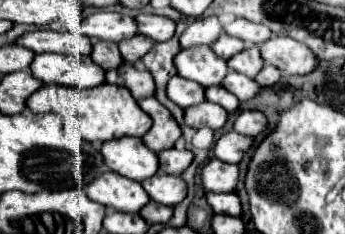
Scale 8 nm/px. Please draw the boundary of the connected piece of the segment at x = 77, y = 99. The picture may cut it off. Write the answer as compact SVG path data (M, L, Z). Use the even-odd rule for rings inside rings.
M102 83L100 87L92 89L74 89L64 85L42 85L34 97L26 101L26 109L32 113L56 113L62 117L62 125L74 125L78 127L80 135L86 141L108 141L114 137L142 137L150 125L152 119L138 107L130 91L120 85Z

